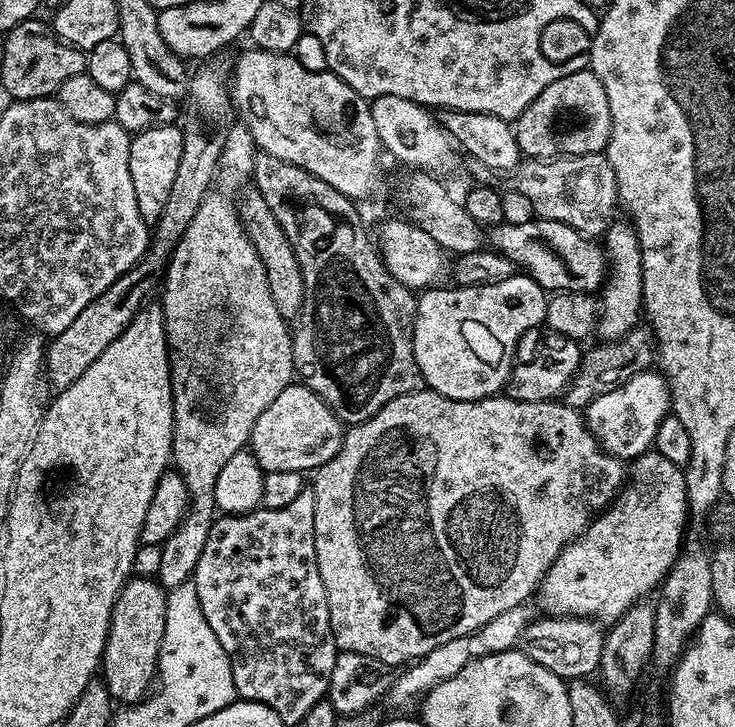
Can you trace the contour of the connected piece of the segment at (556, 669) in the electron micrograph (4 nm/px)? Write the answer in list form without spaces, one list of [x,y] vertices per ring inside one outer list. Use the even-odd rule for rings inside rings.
[[[544,616],[528,624],[520,636],[518,650],[532,662],[571,682],[591,677],[599,669],[605,635],[603,627],[589,617]]]

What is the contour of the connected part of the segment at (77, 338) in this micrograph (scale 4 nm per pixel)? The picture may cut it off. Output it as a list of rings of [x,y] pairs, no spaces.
[[[204,69],[204,76],[200,76],[193,71],[183,104],[182,162],[178,162],[178,174],[174,178],[174,186],[170,186],[170,198],[166,198],[166,206],[162,210],[160,219],[155,221],[148,250],[135,268],[116,279],[94,302],[86,306],[74,321],[70,322],[66,330],[49,341],[45,349],[45,377],[53,391],[57,392],[70,386],[70,383],[86,370],[90,362],[94,362],[110,342],[116,341],[128,328],[128,324],[147,299],[145,296],[152,284],[151,276],[165,267],[176,244],[185,234],[190,220],[198,211],[203,196],[217,179],[224,139],[227,138],[227,132],[234,123],[230,92],[220,92],[220,80],[216,80],[212,72]]]

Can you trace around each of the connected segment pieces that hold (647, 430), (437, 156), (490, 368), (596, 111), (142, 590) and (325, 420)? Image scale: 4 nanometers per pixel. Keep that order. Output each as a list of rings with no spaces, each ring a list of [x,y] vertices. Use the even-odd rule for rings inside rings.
[[[649,370],[634,374],[634,378],[618,386],[618,390],[610,390],[610,394],[602,394],[590,401],[586,423],[596,435],[597,442],[611,456],[631,462],[655,445],[658,426],[662,426],[662,418],[670,415],[671,406],[672,395],[667,380],[659,371]]]
[[[385,98],[380,107],[380,112],[376,115],[376,124],[380,126],[380,142],[385,153],[388,152],[396,160],[401,160],[412,170],[430,172],[433,174],[444,174],[442,172],[452,172],[456,168],[457,145],[451,136],[444,131],[439,119],[429,109],[422,104],[415,104],[413,100],[397,100],[395,98]]]
[[[517,274],[502,280],[502,282],[490,282],[489,284],[459,285],[444,288],[445,286],[433,286],[419,293],[416,302],[416,321],[414,322],[414,334],[412,335],[412,345],[414,346],[414,358],[418,362],[418,370],[422,374],[424,384],[429,389],[446,398],[455,400],[484,400],[488,396],[494,396],[505,391],[506,385],[511,377],[512,369],[517,363],[516,343],[527,334],[531,328],[541,327],[544,324],[544,315],[548,305],[546,290],[538,282],[534,282],[527,274]]]
[[[590,70],[565,71],[563,76],[550,82],[550,86],[546,86],[546,90],[542,90],[542,94],[534,98],[534,102],[530,102],[530,106],[514,124],[521,153],[533,160],[555,160],[557,156],[581,156],[604,152],[608,147],[611,129],[610,102],[606,102],[606,90]]]
[[[133,575],[124,583],[124,588],[114,602],[112,625],[102,657],[102,682],[107,685],[113,701],[120,706],[137,704],[144,699],[157,679],[156,667],[170,596],[159,579],[151,579]]]
[[[293,382],[258,416],[248,446],[264,473],[278,470],[312,472],[336,456],[343,433],[342,421],[324,400],[303,384]]]

